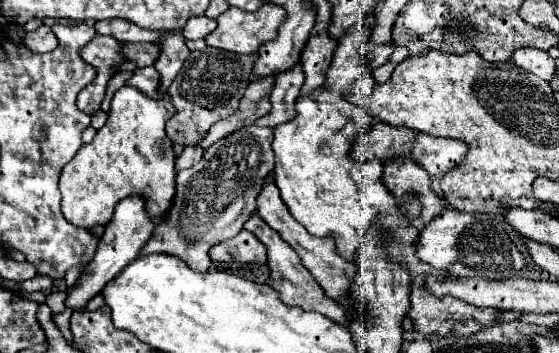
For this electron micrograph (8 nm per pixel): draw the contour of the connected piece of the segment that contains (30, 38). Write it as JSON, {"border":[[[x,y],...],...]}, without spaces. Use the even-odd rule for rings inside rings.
{"border":[[[41,25],[39,29],[25,33],[23,45],[33,53],[49,53],[57,47],[57,37],[53,35],[49,25]]]}

